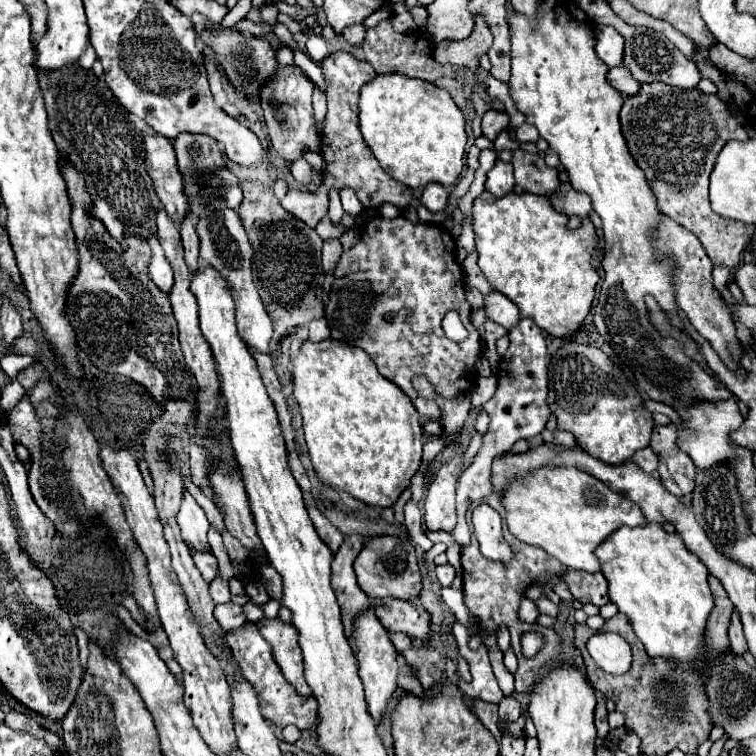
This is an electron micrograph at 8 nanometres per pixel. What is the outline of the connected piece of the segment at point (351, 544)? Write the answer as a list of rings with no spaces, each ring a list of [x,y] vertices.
[[[347,535],[331,563],[331,585],[341,605],[347,637],[351,637],[355,615],[369,609],[369,597],[359,589],[353,571],[353,559],[357,557],[357,551],[361,551],[361,545],[365,545],[363,535]]]

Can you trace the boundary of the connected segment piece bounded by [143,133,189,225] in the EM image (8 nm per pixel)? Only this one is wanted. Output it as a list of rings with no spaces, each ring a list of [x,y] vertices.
[[[143,133],[143,137],[145,137],[145,151],[147,151],[145,165],[153,179],[155,191],[171,221],[179,225],[189,213],[189,201],[183,193],[183,177],[177,169],[175,151],[171,143],[161,135]]]

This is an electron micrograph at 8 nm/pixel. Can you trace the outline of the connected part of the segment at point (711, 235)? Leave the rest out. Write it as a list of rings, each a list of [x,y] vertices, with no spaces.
[[[643,83],[639,95],[625,99],[621,109],[621,127],[631,157],[643,169],[645,179],[649,181],[651,191],[655,193],[659,211],[677,221],[679,225],[683,225],[685,229],[689,229],[703,243],[713,265],[737,267],[741,263],[741,253],[749,241],[747,227],[741,221],[719,217],[709,205],[709,191],[707,191],[709,173],[723,145],[731,139],[737,141],[749,139],[745,127],[739,125],[737,119],[733,119],[731,113],[727,111],[727,105],[717,95],[705,95],[699,89],[679,89],[665,83]]]

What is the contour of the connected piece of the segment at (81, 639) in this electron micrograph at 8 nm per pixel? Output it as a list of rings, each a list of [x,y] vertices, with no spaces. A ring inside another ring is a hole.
[[[79,627],[74,628],[74,633],[77,638],[77,644],[79,647],[79,658],[81,661],[81,665],[83,667],[83,673],[85,673],[89,657],[89,649],[88,649],[89,639],[84,630]]]

